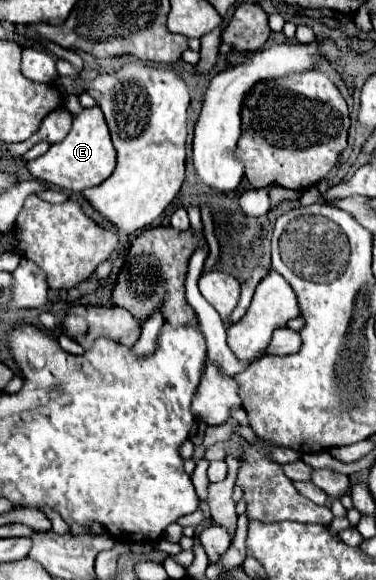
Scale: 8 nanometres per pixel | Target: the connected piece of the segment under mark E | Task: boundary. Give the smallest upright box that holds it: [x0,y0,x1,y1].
[27,109,115,191]

